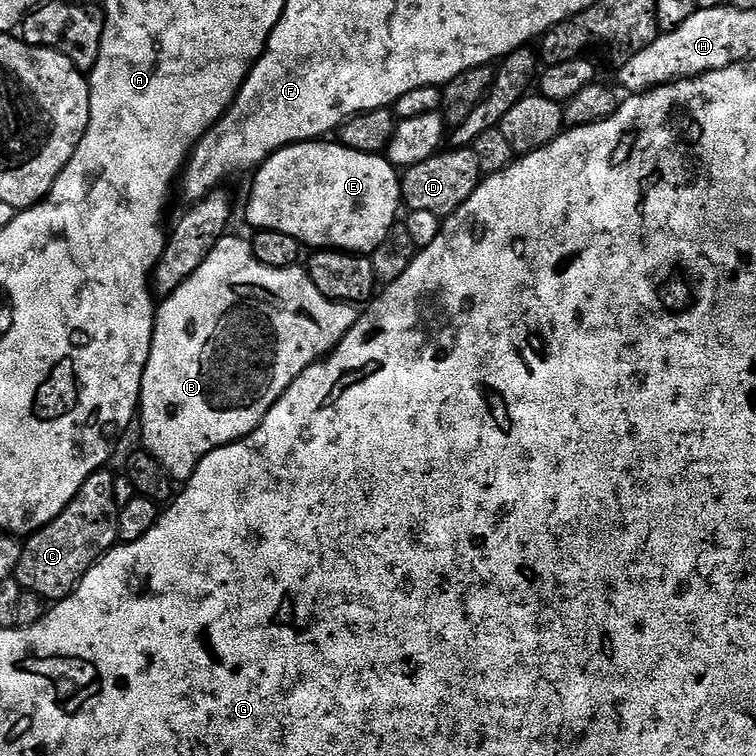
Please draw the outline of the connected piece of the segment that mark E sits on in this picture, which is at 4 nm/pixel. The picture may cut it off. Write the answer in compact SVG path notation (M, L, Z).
M305 142L278 150L255 169L252 193L248 196L248 220L253 229L282 230L312 250L339 250L371 254L397 227L396 215L402 212L401 173L387 155L362 154L339 142Z

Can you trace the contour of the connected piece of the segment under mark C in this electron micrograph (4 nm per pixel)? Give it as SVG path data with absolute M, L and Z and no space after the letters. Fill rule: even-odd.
M108 470L90 474L66 510L23 541L22 558L15 575L21 588L38 594L45 602L65 600L79 586L84 575L117 547L120 503L114 498L115 481L116 476Z

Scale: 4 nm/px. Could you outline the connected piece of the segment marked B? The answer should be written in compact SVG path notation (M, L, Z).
M235 234L223 236L218 242L218 246L214 246L214 250L210 250L206 262L202 262L202 266L198 266L198 270L194 270L194 274L174 294L163 297L156 309L154 338L150 346L150 358L146 362L146 370L142 374L142 390L140 391L140 407L138 409L138 428L140 424L140 432L144 435L143 451L149 452L171 474L173 481L189 480L194 474L198 462L202 462L202 458L206 458L206 454L227 444L232 444L236 440L243 440L254 431L266 418L266 414L274 406L274 402L278 402L278 398L282 398L282 394L286 394L289 386L312 364L327 356L329 352L334 351L340 345L342 338L356 325L357 315L357 305L339 304L326 298L322 294L322 290L318 290L318 286L314 286L314 282L303 267L271 268L262 266L262 262L258 262L258 258L254 258L254 250L247 239L239 240Z

